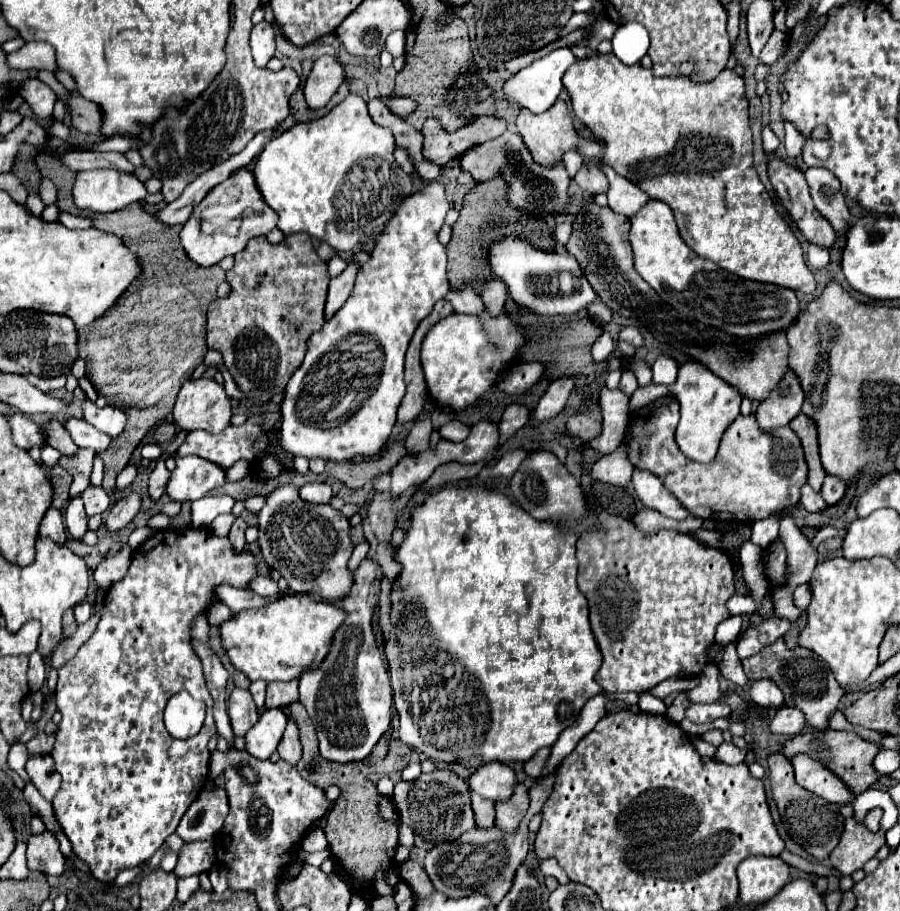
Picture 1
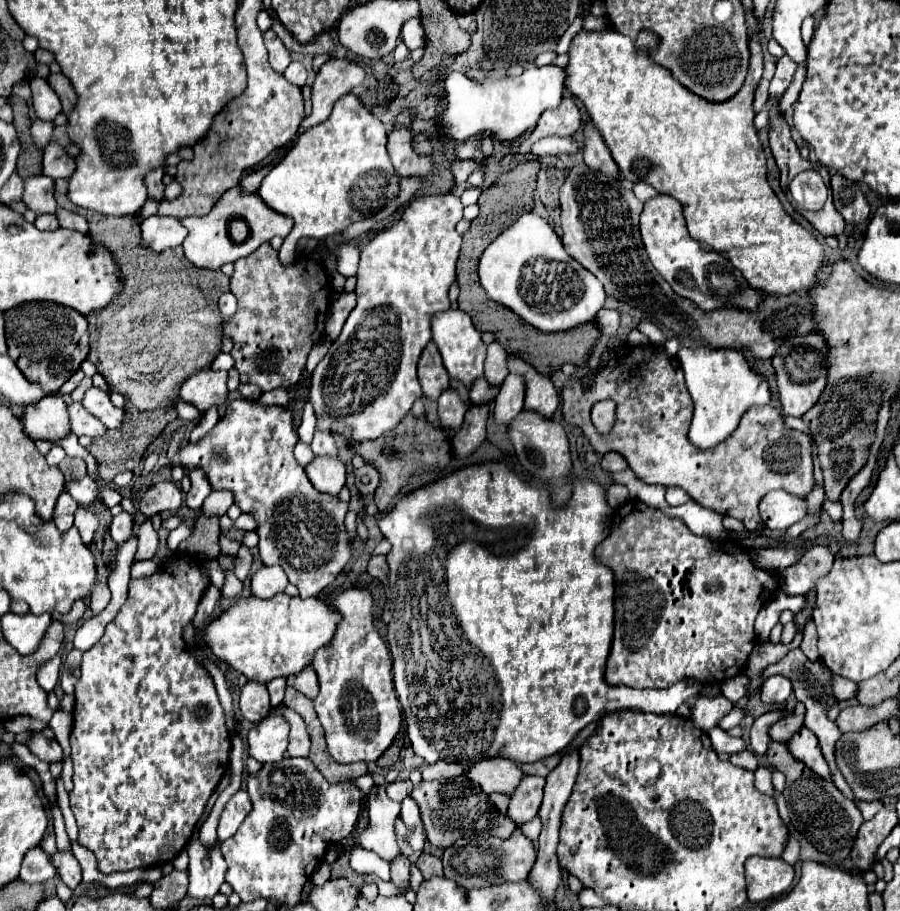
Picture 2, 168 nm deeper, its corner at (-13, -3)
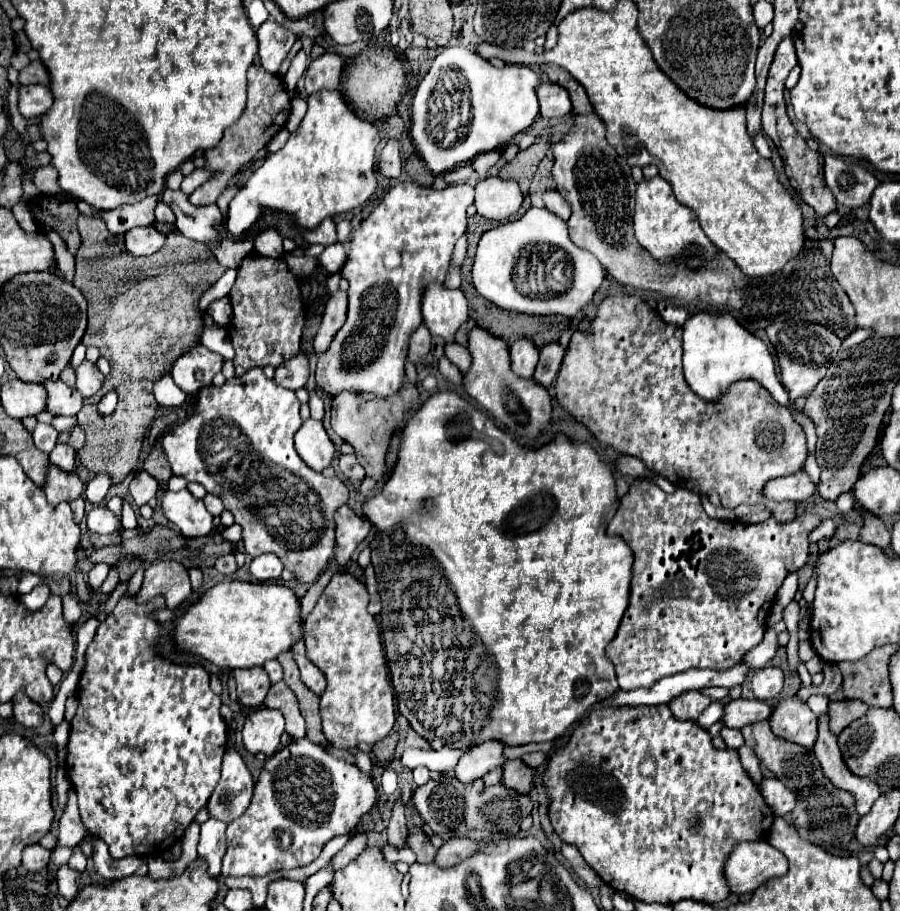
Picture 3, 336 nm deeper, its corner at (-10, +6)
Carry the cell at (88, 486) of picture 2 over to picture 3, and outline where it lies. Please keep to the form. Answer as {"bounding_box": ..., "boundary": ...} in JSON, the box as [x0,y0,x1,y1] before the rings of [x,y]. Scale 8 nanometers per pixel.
{"bounding_box":[49,442,75,472],"boundary":[[[57,442],[55,448],[49,452],[49,460],[67,472],[75,472],[75,450],[69,444]]]}

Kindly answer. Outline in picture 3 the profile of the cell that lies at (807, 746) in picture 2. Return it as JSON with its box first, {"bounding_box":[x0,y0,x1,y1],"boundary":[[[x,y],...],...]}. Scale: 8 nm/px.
{"bounding_box":[769,698,817,748],"boundary":[[[783,698],[769,716],[771,730],[779,738],[799,742],[801,746],[811,748],[817,740],[817,718],[805,702],[799,698]]]}

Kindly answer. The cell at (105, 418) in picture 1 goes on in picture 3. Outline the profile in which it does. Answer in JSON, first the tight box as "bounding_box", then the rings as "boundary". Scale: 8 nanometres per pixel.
{"bounding_box":[75,360,103,396],"boundary":[[[83,360],[77,368],[75,368],[75,376],[77,376],[77,390],[81,392],[81,396],[93,396],[99,392],[99,388],[103,386],[103,374],[99,372],[99,368],[95,364],[91,364],[89,360]]]}

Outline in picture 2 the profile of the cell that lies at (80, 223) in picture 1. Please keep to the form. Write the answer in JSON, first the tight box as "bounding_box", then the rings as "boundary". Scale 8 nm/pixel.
{"bounding_box":[56,207,88,233],"boundary":[[[58,207],[56,211],[56,217],[60,221],[60,227],[68,227],[68,229],[78,229],[82,233],[88,231],[88,221],[82,217],[82,215],[76,215],[76,213],[70,213],[62,207]]]}

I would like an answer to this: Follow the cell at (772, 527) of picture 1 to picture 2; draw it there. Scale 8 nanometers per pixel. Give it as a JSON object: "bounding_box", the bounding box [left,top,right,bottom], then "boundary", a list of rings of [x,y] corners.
{"bounding_box":[760,491,806,531],"boundary":[[[772,491],[762,499],[760,515],[768,529],[786,531],[806,517],[806,501],[798,501],[786,491]]]}

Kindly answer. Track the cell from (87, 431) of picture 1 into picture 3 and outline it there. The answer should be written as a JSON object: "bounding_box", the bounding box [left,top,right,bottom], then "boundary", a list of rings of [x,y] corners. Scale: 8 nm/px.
{"bounding_box":[45,380,83,416],"boundary":[[[45,380],[47,412],[53,416],[77,416],[83,408],[83,398],[77,388],[67,386],[61,380]]]}

